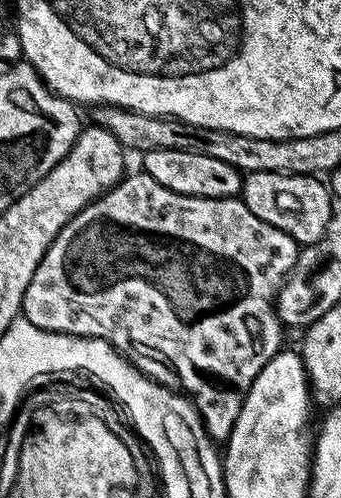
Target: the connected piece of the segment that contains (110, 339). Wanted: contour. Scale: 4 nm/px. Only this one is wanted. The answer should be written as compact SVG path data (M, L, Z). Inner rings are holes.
M140 169L137 170L137 175L125 174L115 187L107 188L99 199L83 207L60 230L58 237L42 257L38 269L34 269L30 285L26 285L22 315L30 321L30 325L38 325L38 329L101 339L128 357L137 357L136 355L144 355L149 351L150 354L165 359L172 366L173 373L180 378L179 386L190 396L208 436L214 441L227 441L234 421L238 421L238 413L242 413L242 401L246 401L246 393L250 385L254 385L254 377L258 377L258 373L262 373L262 365L266 365L266 361L270 361L285 346L286 331L276 316L276 294L294 269L297 254L298 245L294 237L282 233L282 229L274 229L274 225L266 225L262 217L254 217L243 198L207 199L174 193L166 189L166 185L158 185L154 177Z

